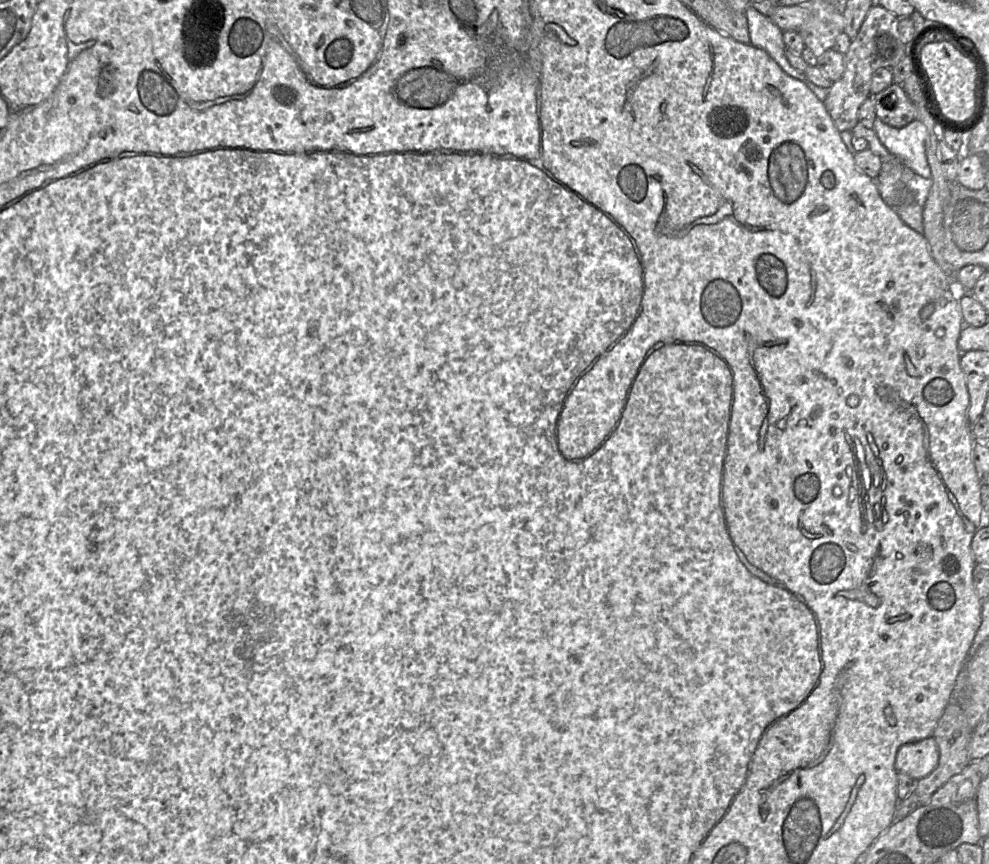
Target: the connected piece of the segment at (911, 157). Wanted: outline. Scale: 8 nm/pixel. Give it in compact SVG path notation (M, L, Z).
M876 117L874 131L887 150L927 181L931 169L926 156L926 127L914 119L902 128L894 128Z

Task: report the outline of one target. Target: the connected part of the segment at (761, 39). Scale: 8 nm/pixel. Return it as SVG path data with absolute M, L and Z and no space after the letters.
M749 5L745 10L748 23L750 44L763 49L789 76L804 81L806 78L803 72L798 71L788 62L783 42L783 31L768 17L761 14L754 7Z

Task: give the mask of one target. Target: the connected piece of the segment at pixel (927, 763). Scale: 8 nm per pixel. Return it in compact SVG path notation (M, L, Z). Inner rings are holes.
M933 736L903 744L897 751L895 768L915 780L930 774L938 765L939 749Z

